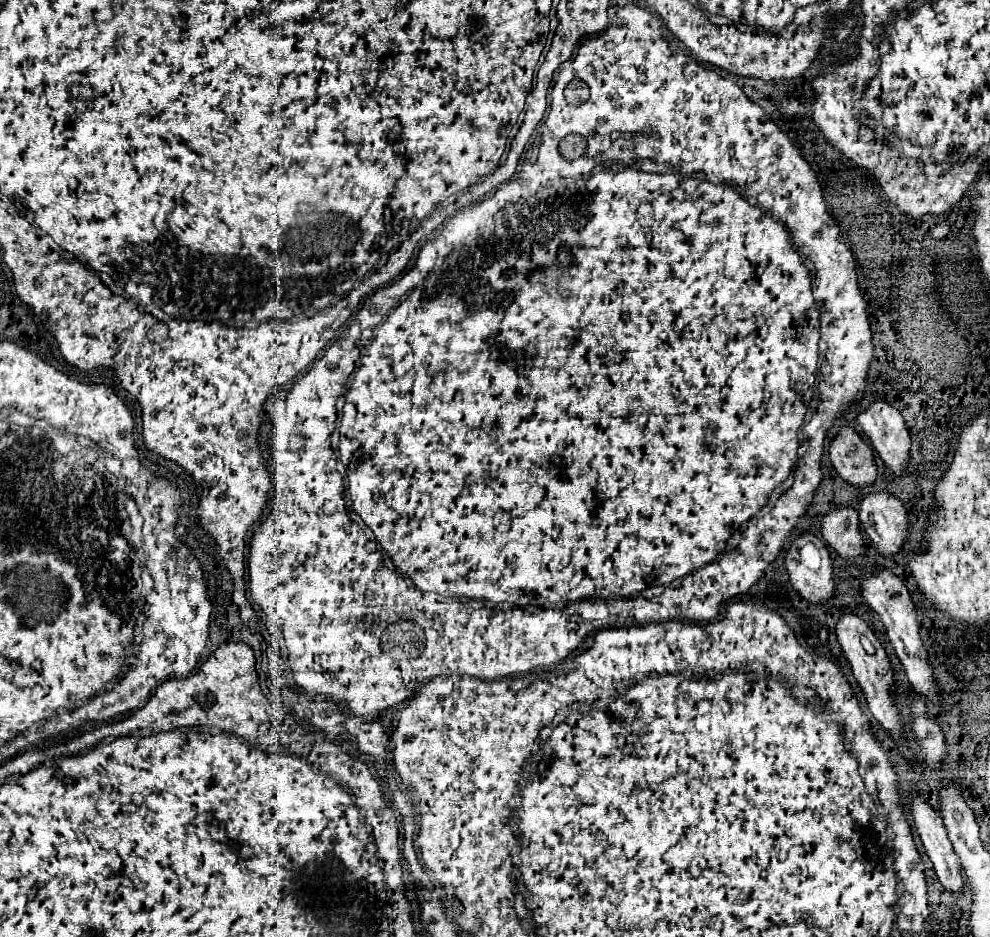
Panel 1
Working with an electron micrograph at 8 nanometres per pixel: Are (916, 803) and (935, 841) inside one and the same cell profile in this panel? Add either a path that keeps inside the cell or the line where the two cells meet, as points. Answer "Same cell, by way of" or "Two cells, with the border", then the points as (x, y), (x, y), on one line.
Same cell, by way of (927, 822)

